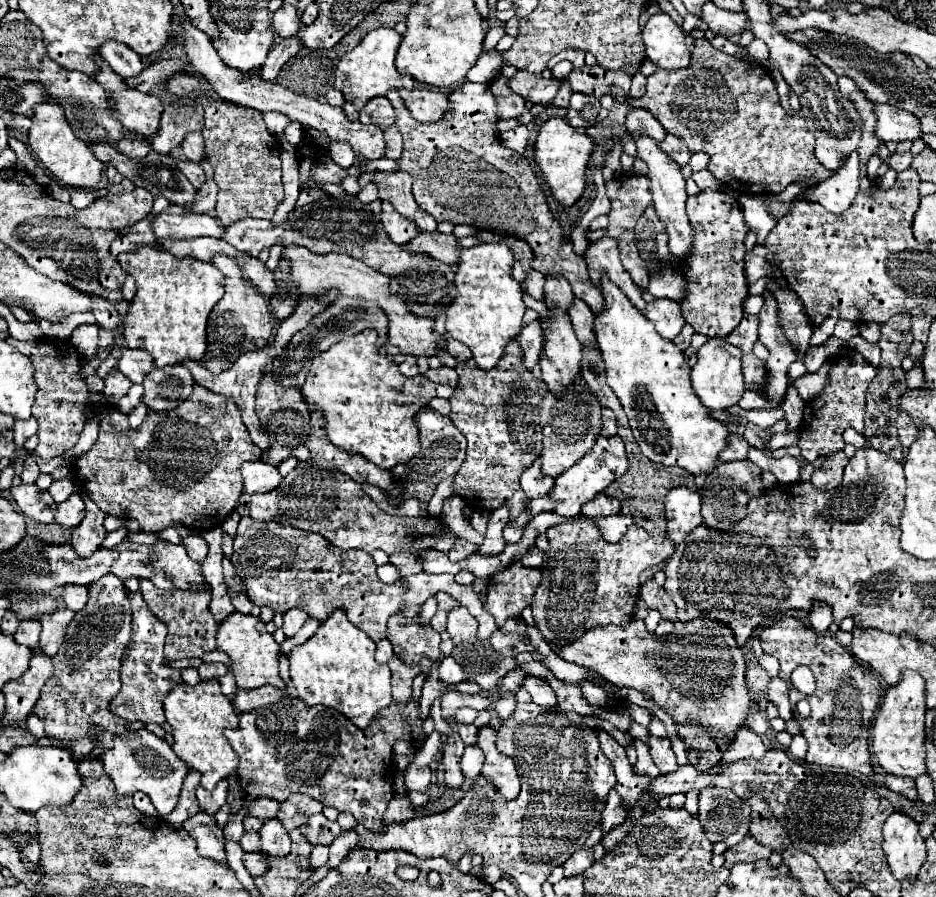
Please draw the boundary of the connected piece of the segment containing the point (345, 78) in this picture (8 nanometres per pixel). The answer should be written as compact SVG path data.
M375 28L365 34L357 48L349 50L343 58L339 58L335 68L335 88L343 94L349 94L349 100L357 100L357 110L361 110L371 98L385 96L389 88L413 88L413 78L409 74L401 74L395 68L397 48L401 44L401 34L393 28Z

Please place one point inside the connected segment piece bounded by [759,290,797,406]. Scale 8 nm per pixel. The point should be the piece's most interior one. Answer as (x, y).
(782, 354)

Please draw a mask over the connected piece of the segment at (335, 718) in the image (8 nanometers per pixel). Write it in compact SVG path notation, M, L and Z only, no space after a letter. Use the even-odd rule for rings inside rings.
M283 698L281 702L275 704L267 704L261 708L255 708L251 712L241 714L241 722L239 728L235 730L225 730L223 732L227 736L227 740L231 742L233 750L239 756L239 768L237 768L237 776L239 776L239 786L243 790L243 806L237 814L233 814L229 818L229 824L223 828L225 838L239 842L245 828L243 828L243 816L247 814L249 806L265 796L265 798L273 798L283 802L285 798L289 798L289 794L307 794L315 800L319 800L325 806L333 806L339 812L351 812L359 824L363 824L367 830L373 832L383 832L385 824L383 824L383 814L389 806L389 802L393 800L395 792L393 792L393 784L391 784L391 764L393 764L393 742L397 740L405 740L413 746L419 746L425 738L423 732L423 720L419 718L419 702L415 702L413 698L407 702L391 702L389 708L385 708L377 722L373 722L373 726L361 730L355 724L349 722L349 718L345 718L341 712L327 708L323 704L317 706L309 706L305 702L301 702L299 698Z

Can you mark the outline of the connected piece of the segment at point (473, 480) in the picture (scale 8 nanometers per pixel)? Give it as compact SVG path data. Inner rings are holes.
M517 342L505 350L507 358L493 370L481 370L475 360L457 364L459 382L451 396L449 418L467 438L467 458L455 476L451 496L461 496L471 508L495 510L507 506L511 520L527 506L527 498L519 486L519 476L539 458L543 426L539 424L539 402L545 398L547 384L537 380L523 364L523 350Z

